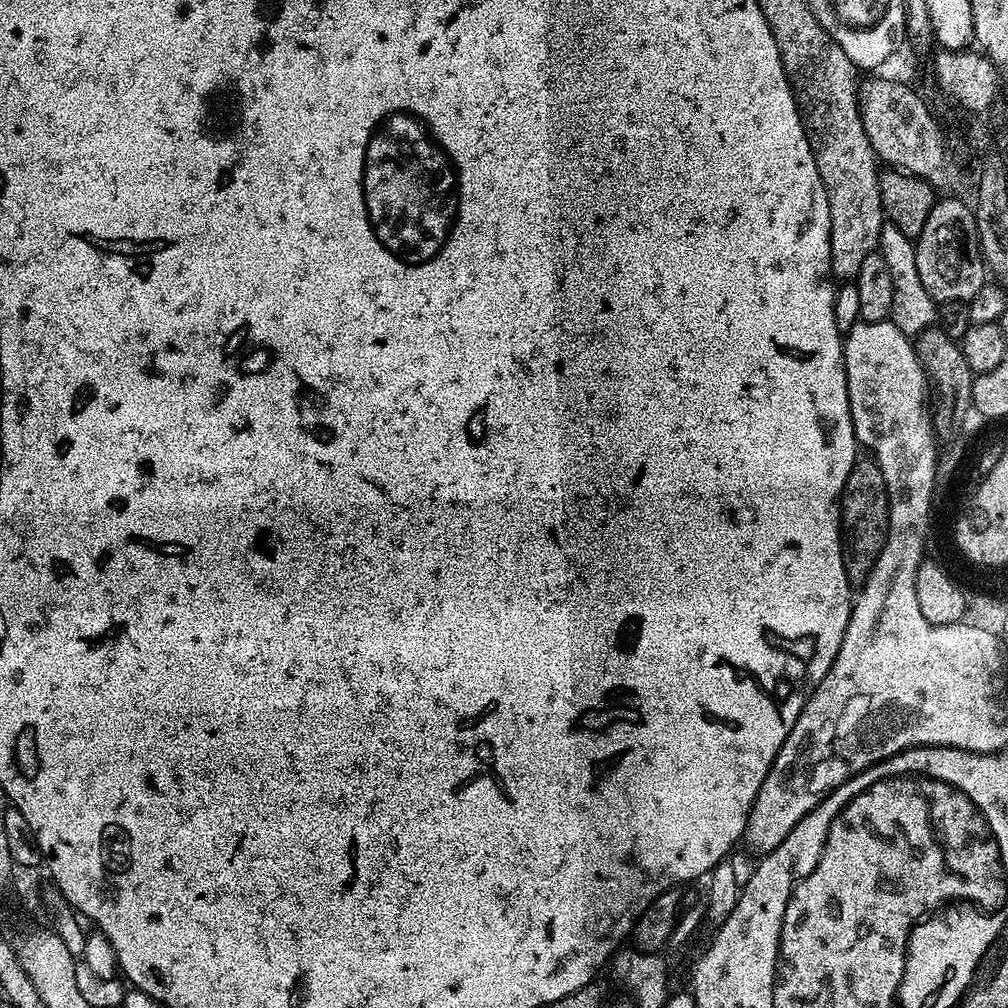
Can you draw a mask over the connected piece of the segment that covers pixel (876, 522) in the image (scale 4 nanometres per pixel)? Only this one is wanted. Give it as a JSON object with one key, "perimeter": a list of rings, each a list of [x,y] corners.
{"perimeter":[[[867,458],[857,459],[856,464],[850,470],[846,478],[844,494],[840,501],[840,522],[842,525],[842,539],[846,549],[846,574],[853,585],[863,585],[864,579],[870,574],[882,546],[888,540],[888,491],[886,490],[886,478],[882,476],[880,465],[875,459]]]}

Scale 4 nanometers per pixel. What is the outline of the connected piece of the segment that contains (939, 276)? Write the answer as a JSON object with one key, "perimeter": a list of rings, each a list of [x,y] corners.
{"perimeter":[[[940,198],[935,201],[933,209],[930,210],[929,218],[922,228],[920,236],[916,237],[916,261],[918,262],[918,278],[922,278],[922,286],[930,294],[930,298],[936,301],[937,305],[960,304],[972,300],[978,290],[986,283],[986,267],[979,244],[978,226],[971,207],[968,208],[960,198]]]}

